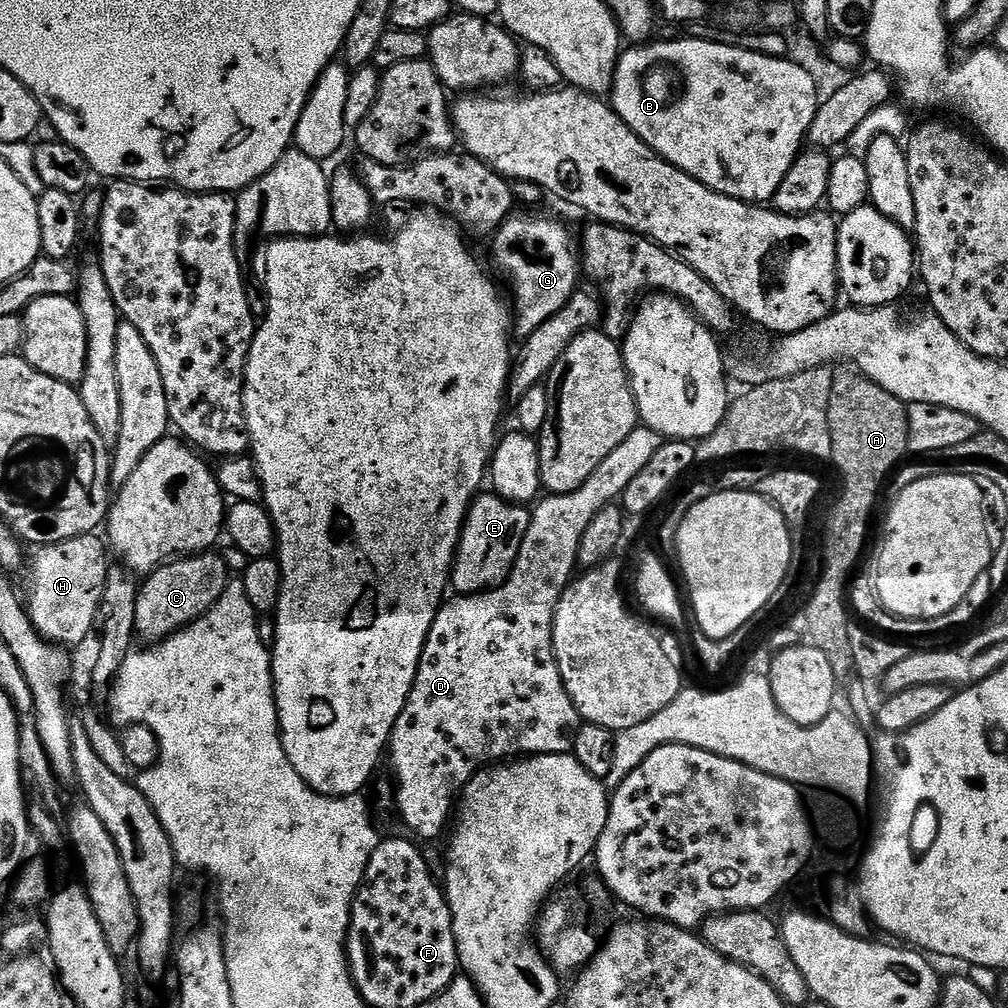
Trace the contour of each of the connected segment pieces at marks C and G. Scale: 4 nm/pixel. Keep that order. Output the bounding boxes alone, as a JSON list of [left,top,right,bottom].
[[135,554,230,642],[492,210,582,338]]

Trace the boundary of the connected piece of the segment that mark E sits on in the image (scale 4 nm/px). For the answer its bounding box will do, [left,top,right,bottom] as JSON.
[450,494,530,594]

